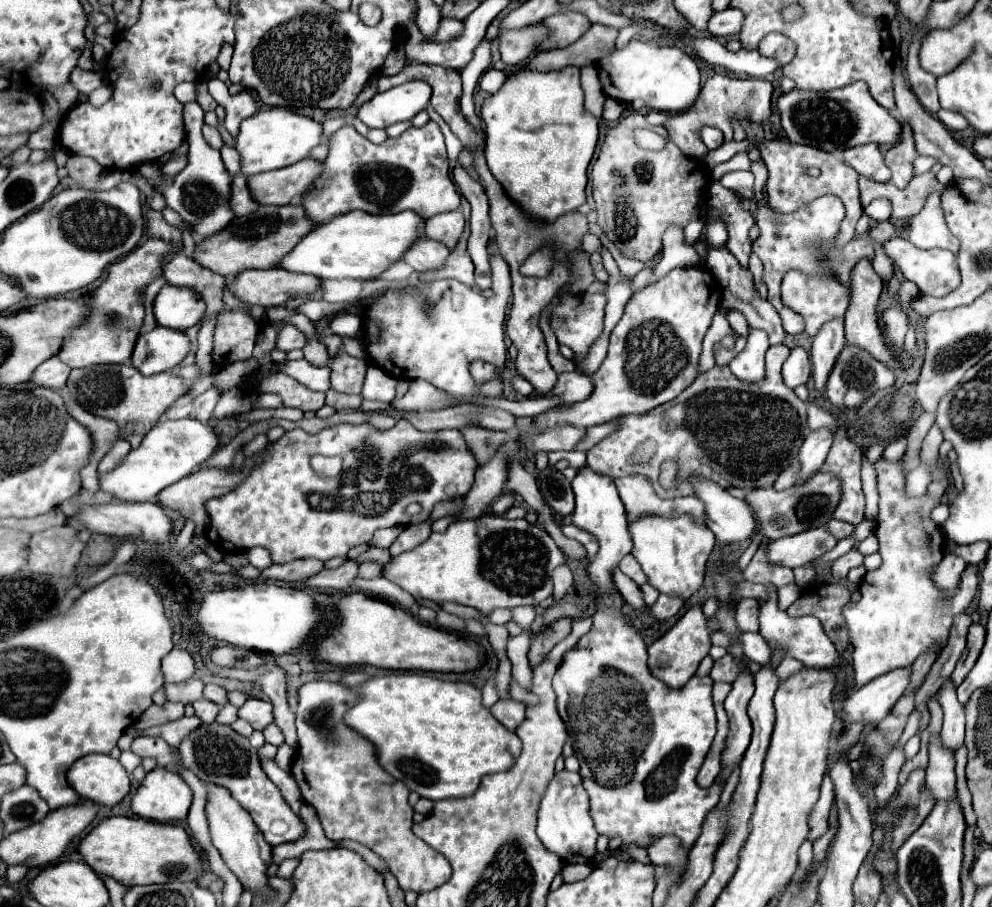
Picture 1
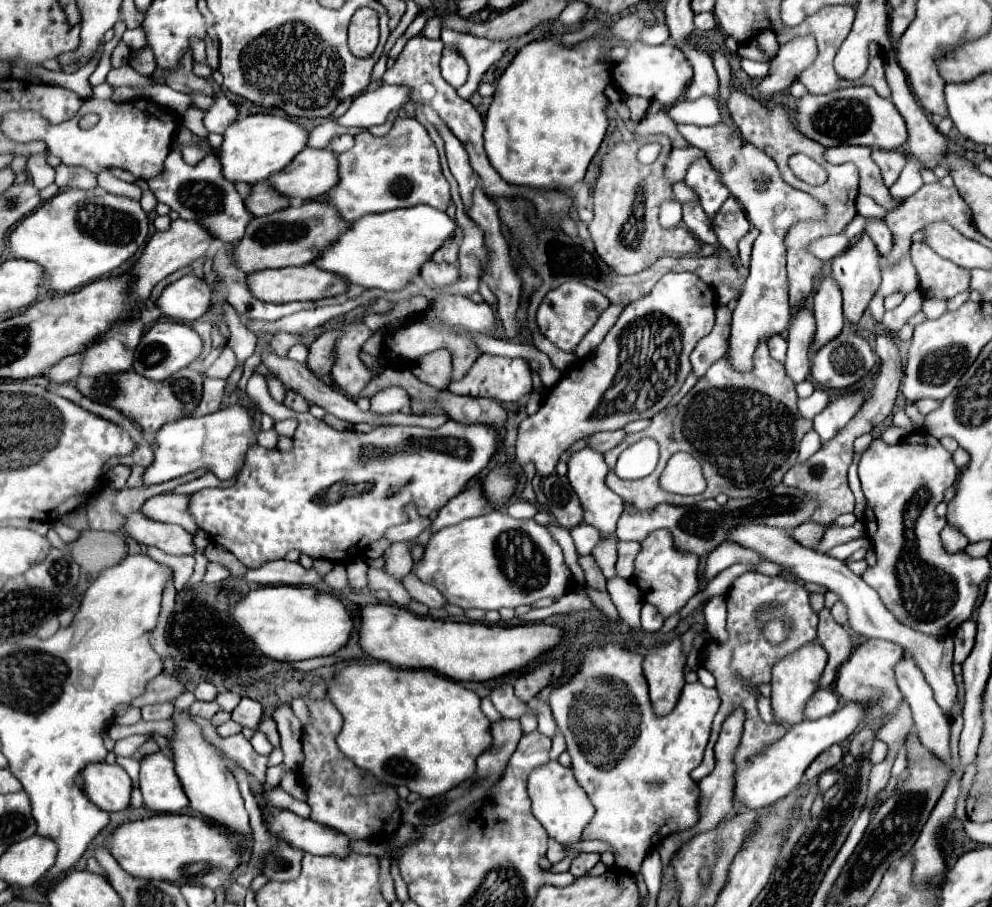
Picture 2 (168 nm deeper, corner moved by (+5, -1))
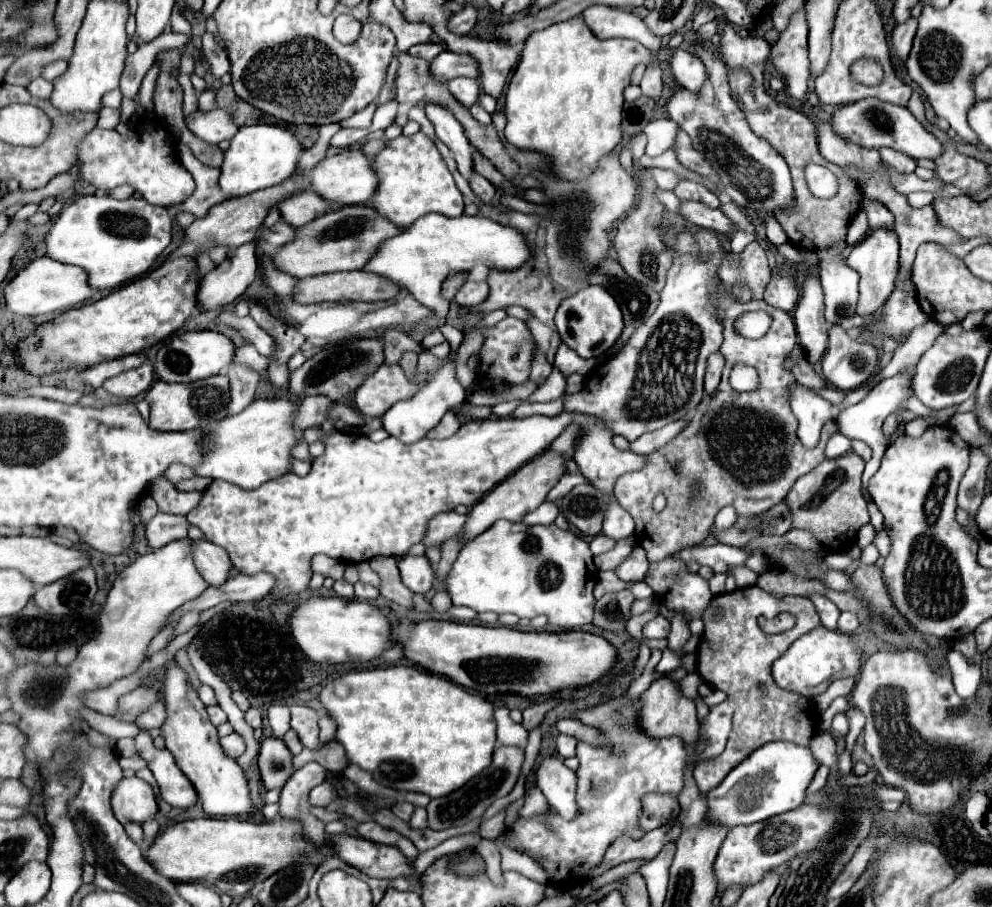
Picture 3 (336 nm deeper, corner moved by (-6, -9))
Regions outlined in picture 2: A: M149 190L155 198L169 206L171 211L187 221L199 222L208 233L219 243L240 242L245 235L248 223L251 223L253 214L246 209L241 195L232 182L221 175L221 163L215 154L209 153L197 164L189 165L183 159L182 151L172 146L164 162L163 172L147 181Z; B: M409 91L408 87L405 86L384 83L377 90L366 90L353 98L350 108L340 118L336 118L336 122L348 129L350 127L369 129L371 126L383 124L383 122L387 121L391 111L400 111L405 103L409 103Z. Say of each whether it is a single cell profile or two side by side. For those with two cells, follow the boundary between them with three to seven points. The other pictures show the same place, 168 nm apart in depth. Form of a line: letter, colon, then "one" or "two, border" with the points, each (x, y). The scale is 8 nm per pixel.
A: one
B: one

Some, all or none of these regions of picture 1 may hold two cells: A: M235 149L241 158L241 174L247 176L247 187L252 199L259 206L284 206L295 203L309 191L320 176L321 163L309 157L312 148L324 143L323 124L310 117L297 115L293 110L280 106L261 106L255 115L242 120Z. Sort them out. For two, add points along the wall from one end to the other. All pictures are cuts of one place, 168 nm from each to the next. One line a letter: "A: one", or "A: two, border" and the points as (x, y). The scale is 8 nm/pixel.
A: two, border (309, 157), (298, 160), (286, 167), (247, 176)

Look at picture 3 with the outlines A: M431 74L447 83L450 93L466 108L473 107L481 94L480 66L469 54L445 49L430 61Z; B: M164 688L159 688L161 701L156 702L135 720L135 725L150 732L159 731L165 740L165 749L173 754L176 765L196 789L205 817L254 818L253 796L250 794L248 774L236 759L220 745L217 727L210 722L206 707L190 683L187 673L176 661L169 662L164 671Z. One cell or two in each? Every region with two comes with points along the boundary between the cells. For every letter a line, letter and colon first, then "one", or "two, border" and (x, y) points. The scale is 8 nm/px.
A: two, border (478, 79), (461, 75), (453, 77), (446, 82)
B: two, border (162, 700), (165, 705), (166, 717), (159, 731)

